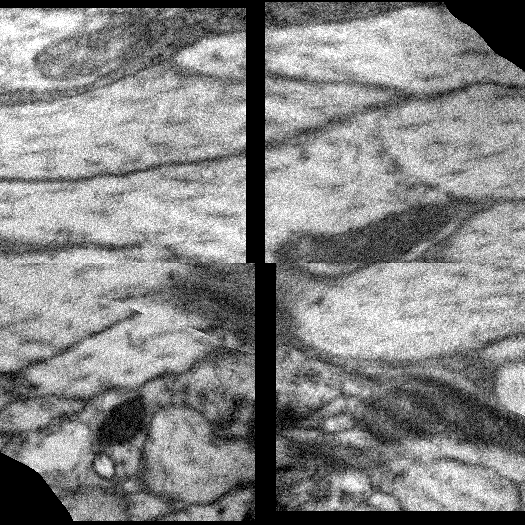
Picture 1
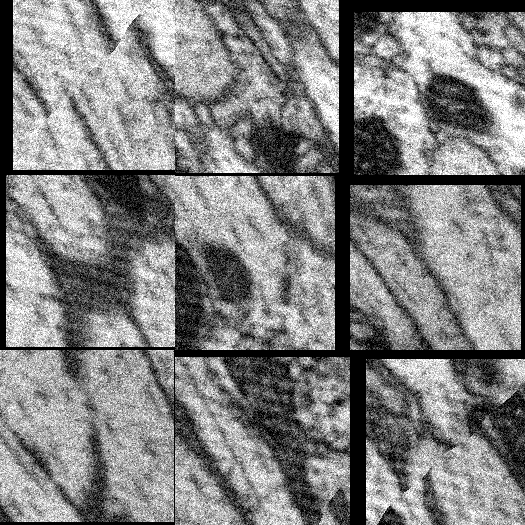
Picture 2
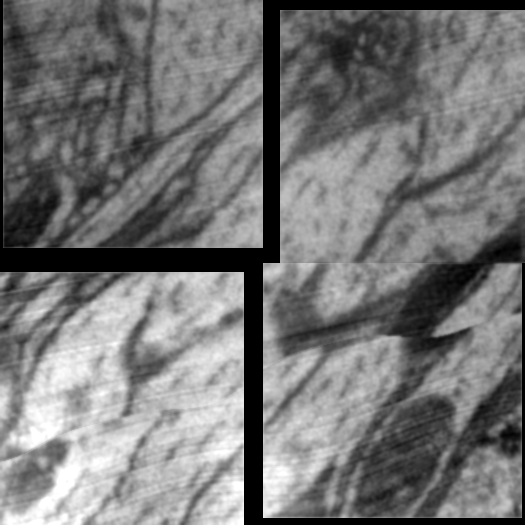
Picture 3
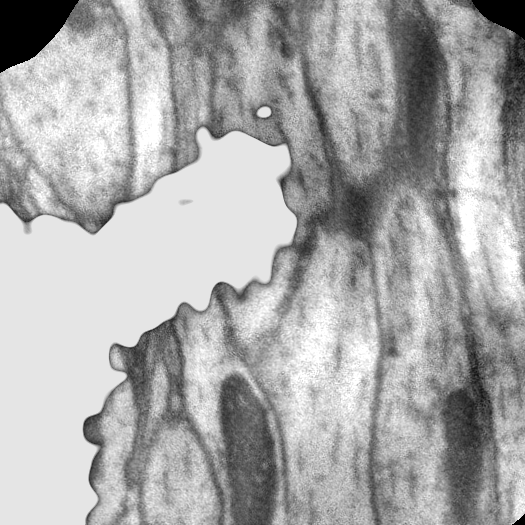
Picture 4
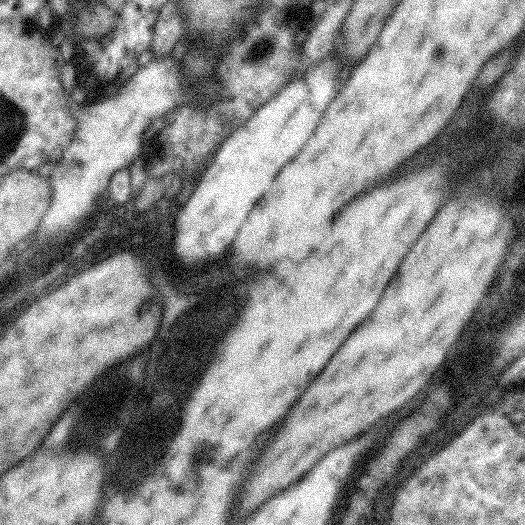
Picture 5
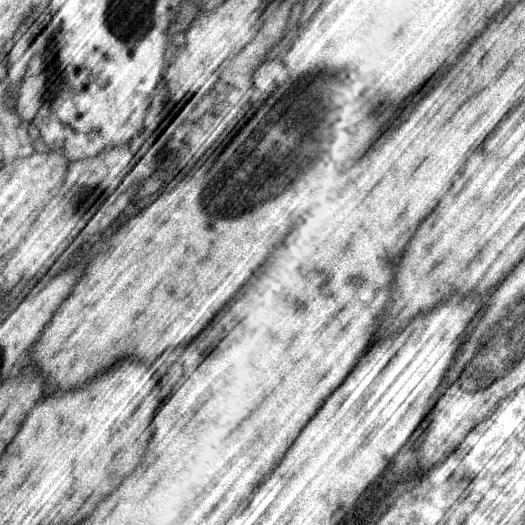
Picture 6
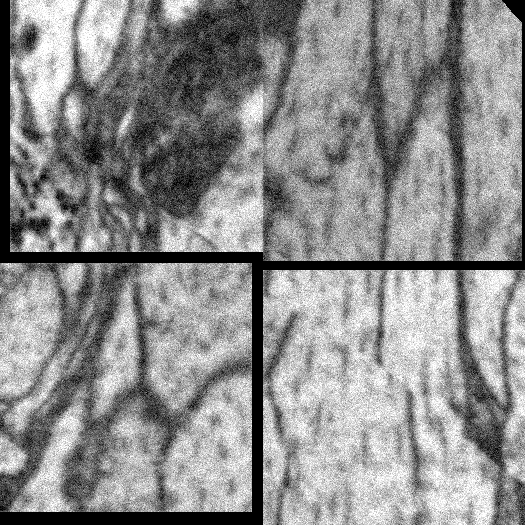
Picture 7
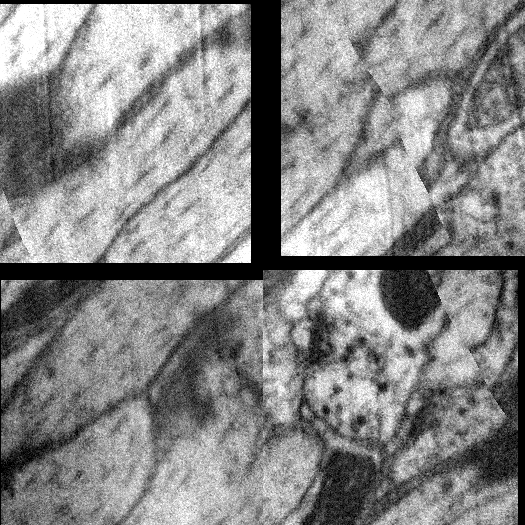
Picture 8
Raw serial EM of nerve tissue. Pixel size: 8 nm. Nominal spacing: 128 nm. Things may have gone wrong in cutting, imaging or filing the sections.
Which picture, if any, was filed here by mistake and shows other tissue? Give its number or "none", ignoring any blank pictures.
none

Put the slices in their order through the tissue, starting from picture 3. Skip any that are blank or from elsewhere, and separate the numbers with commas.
3, 4, 2, 5, 1, 8, 6, 7

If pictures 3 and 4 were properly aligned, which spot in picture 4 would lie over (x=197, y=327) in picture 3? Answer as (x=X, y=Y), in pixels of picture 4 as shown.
(x=274, y=320)

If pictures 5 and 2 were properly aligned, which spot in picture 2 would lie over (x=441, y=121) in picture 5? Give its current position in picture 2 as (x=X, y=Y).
(x=15, y=231)

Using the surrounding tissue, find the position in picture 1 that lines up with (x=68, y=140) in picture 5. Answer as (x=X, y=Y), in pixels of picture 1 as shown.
(x=366, y=492)

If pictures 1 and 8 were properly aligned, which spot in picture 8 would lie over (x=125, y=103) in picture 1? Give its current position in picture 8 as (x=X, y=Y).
(x=448, y=53)

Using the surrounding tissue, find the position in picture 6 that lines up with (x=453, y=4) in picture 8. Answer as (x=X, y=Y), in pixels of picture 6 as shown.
(x=453, y=261)

